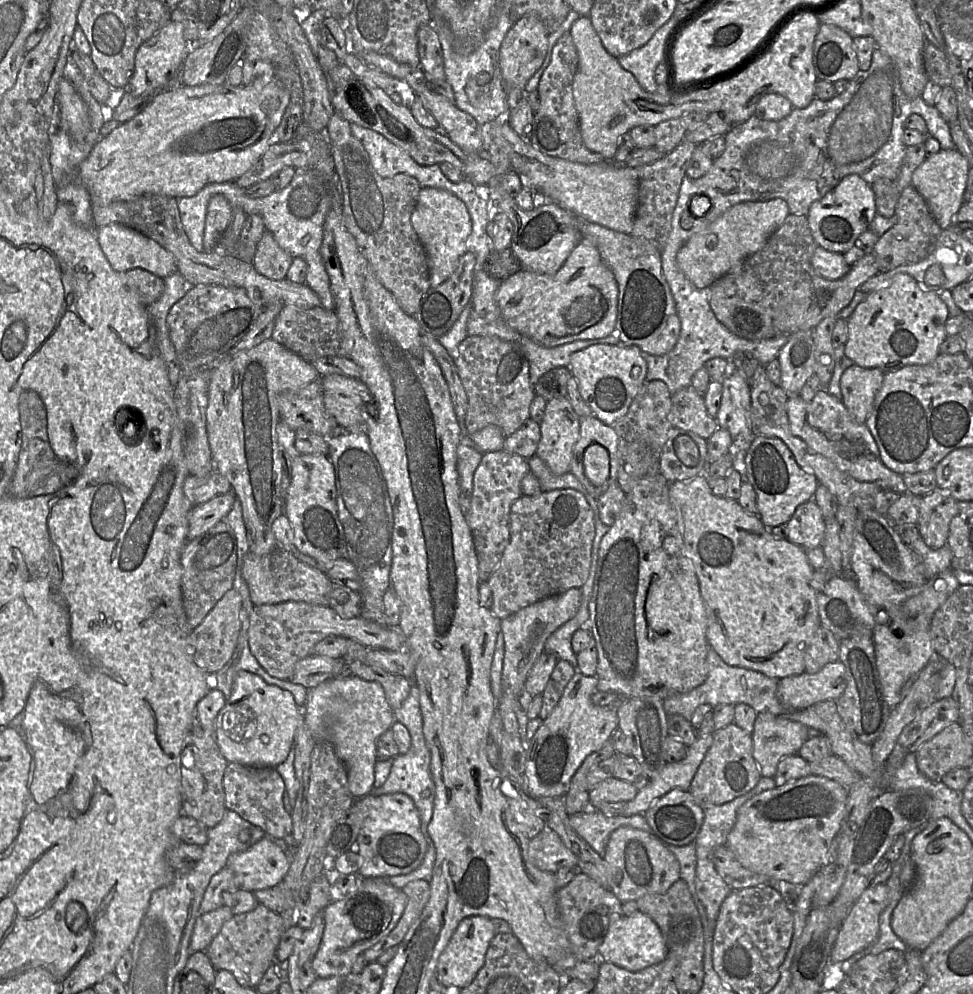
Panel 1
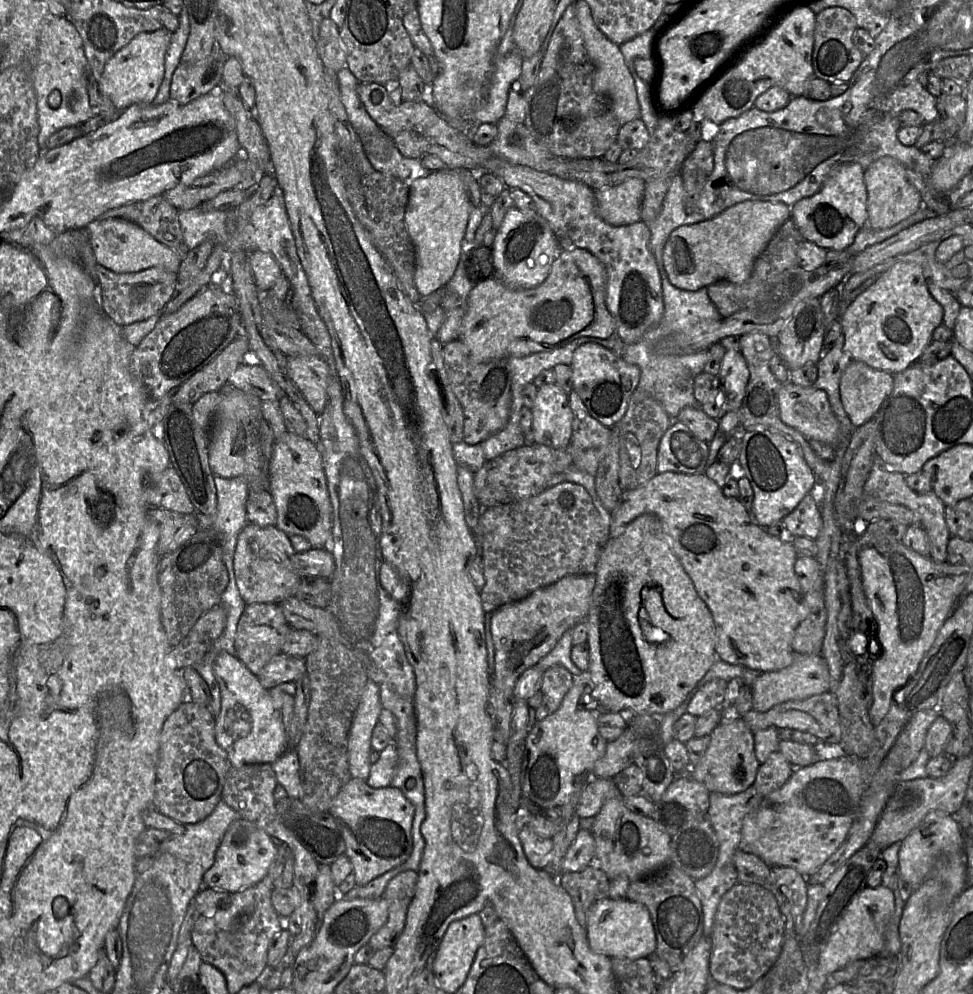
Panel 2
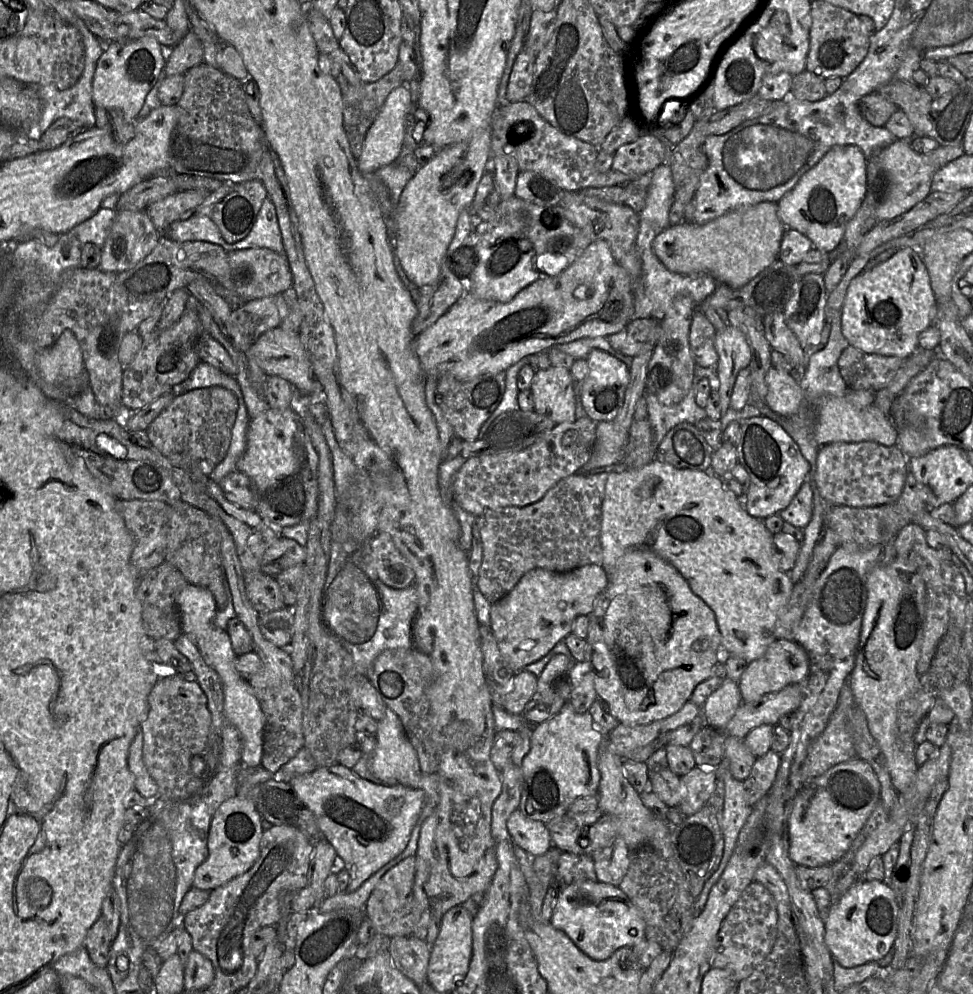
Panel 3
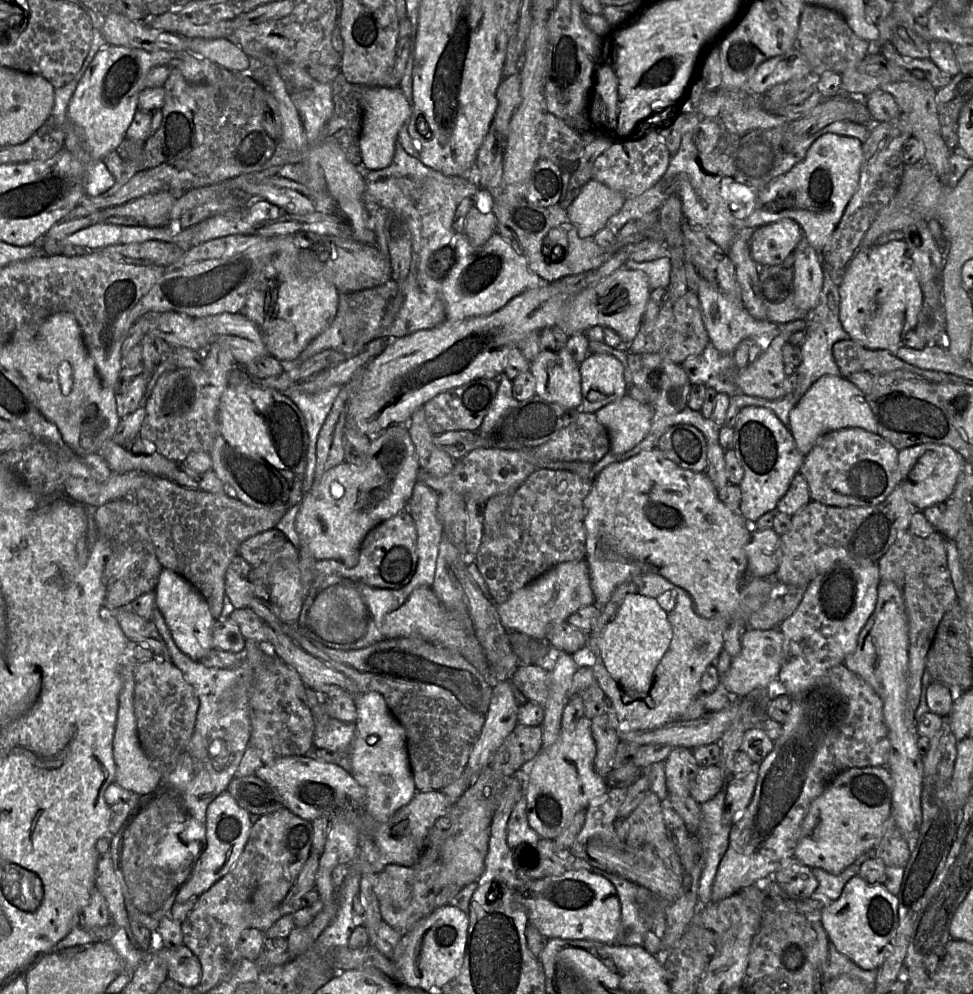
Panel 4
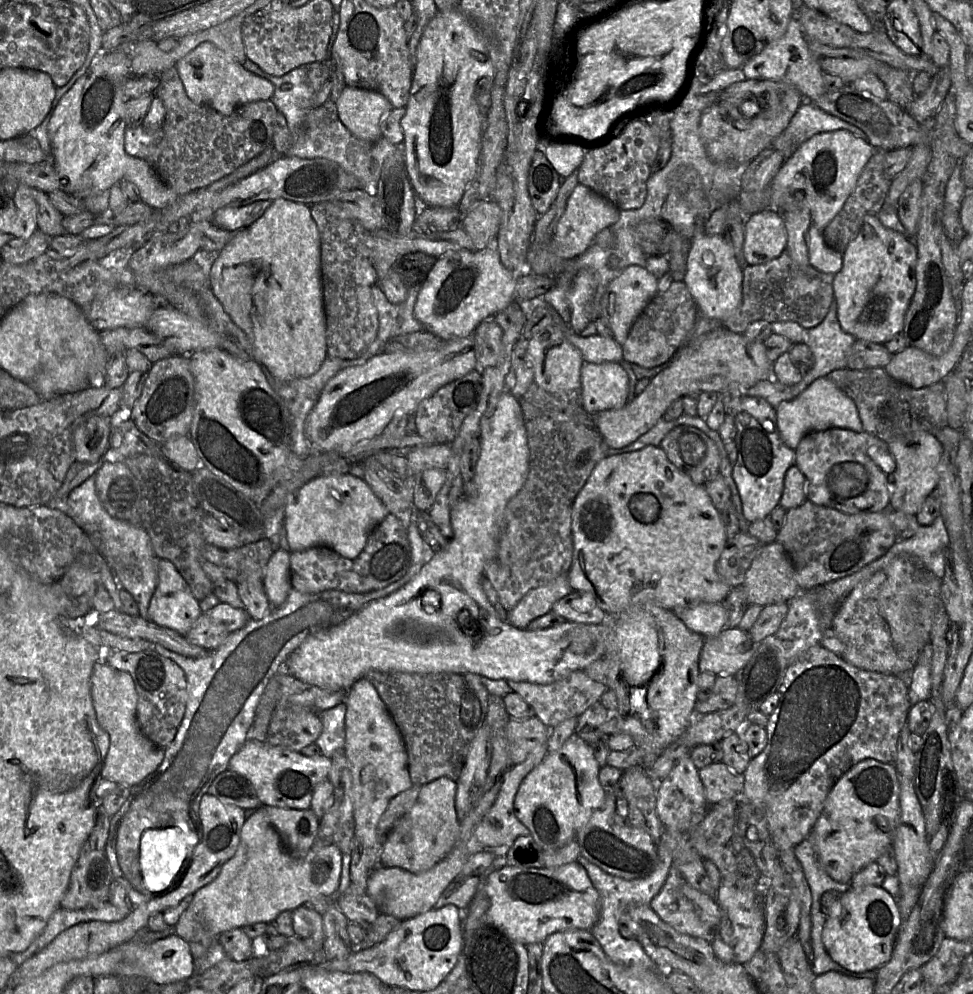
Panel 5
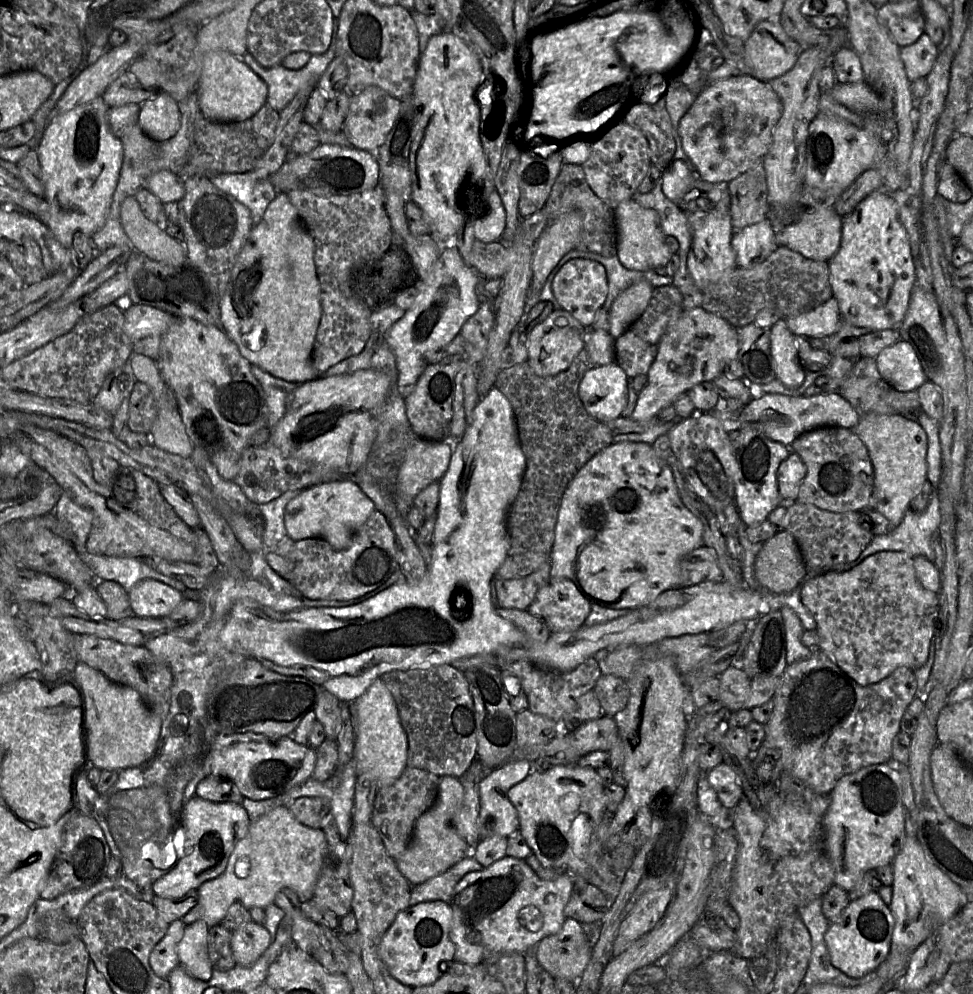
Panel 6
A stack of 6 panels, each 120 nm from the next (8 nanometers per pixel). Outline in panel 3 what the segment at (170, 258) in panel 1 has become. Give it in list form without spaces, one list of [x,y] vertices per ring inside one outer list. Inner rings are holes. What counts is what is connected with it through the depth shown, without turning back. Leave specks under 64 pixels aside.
[[[119,211],[101,248],[99,268],[114,273],[129,270],[154,250],[160,238],[161,232],[154,227],[145,211]]]

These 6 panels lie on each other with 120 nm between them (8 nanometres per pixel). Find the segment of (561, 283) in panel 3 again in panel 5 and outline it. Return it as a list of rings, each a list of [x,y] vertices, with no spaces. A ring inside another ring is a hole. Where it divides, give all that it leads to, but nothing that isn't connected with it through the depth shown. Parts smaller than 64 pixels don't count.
[[[638,265],[627,267],[610,282],[602,297],[602,316],[608,319],[614,338],[619,344],[625,343],[634,322],[658,293],[657,284],[656,276]],[[472,335],[443,341],[443,344],[434,350],[394,351],[377,354],[361,365],[340,371],[327,382],[307,417],[306,437],[311,442],[314,452],[348,453],[358,442],[380,435],[397,412],[414,414],[422,400],[431,396],[442,386],[475,369],[476,355]]]

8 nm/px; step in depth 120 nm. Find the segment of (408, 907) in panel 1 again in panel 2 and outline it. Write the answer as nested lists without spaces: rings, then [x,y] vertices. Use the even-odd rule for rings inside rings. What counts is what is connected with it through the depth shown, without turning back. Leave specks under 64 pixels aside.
[[[406,870],[393,877],[381,895],[388,908],[386,923],[371,937],[368,944],[373,951],[394,947],[406,924],[409,904],[415,894],[418,874]]]

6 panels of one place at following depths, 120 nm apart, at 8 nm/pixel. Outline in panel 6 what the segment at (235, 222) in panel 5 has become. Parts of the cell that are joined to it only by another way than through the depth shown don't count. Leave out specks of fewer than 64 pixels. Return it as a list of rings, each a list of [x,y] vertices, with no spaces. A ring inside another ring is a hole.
[[[251,170],[236,174],[210,174],[210,179],[217,188],[249,209],[254,225],[259,223],[268,205],[277,195],[269,176],[257,179],[257,173],[261,172]]]

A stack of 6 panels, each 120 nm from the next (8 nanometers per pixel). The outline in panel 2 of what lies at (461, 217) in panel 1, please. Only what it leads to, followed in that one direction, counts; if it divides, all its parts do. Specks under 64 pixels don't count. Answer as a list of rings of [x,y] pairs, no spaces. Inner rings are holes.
[[[458,169],[432,171],[409,186],[405,211],[407,232],[415,246],[415,286],[422,297],[443,288],[452,278],[461,257],[469,220],[470,201]]]

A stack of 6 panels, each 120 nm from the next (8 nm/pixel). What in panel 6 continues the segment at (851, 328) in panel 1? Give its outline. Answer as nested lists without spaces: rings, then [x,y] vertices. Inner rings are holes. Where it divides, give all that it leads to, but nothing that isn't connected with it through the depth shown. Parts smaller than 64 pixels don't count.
[[[873,192],[851,214],[843,217],[840,247],[828,265],[833,296],[846,321],[872,331],[900,329],[916,283],[916,270],[906,229],[898,218],[898,205],[889,193]]]

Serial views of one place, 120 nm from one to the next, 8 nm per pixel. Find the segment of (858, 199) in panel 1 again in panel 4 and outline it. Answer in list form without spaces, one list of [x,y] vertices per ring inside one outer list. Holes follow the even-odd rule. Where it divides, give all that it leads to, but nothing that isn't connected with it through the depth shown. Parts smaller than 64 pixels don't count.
[[[834,133],[822,135],[811,145],[801,162],[787,173],[772,179],[760,191],[755,208],[743,222],[741,229],[756,229],[783,219],[791,219],[801,226],[806,241],[821,253],[839,224],[845,208],[857,188],[863,158],[863,143],[859,139]]]

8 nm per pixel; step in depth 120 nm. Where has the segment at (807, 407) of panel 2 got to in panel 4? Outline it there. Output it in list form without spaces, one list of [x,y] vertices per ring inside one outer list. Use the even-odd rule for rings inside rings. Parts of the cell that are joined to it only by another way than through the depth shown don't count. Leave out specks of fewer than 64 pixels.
[[[781,332],[752,364],[736,369],[735,384],[743,394],[768,400],[781,399],[786,395],[788,376],[784,370],[782,349],[791,334]]]

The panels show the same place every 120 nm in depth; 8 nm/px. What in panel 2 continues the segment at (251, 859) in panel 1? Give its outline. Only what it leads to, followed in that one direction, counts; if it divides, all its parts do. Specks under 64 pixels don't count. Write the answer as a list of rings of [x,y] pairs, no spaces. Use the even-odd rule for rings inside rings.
[[[239,818],[226,831],[215,855],[215,861],[203,876],[203,886],[235,893],[260,882],[278,855],[278,845],[263,829]]]

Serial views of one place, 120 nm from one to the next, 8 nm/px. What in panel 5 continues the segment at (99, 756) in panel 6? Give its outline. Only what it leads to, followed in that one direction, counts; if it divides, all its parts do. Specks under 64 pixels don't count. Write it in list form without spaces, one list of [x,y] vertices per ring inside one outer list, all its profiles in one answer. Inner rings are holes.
[[[103,660],[97,661],[91,675],[91,697],[97,721],[110,738],[101,777],[125,786],[139,784],[160,766],[165,748],[153,744],[139,728],[136,715],[138,694],[132,676]]]

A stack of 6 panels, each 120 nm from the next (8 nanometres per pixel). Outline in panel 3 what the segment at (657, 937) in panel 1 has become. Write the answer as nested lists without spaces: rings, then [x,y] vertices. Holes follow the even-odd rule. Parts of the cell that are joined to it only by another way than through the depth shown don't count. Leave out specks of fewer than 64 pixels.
[[[598,880],[560,886],[550,923],[594,960],[605,960],[619,948],[633,947],[646,937],[640,910],[619,887]]]

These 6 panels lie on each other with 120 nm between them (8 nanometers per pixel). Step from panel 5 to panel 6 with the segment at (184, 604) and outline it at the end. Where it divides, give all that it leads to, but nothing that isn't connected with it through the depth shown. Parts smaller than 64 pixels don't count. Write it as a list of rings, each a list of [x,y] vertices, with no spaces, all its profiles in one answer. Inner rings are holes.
[[[154,579],[137,582],[128,597],[133,615],[143,618],[167,618],[184,600],[182,592]]]

